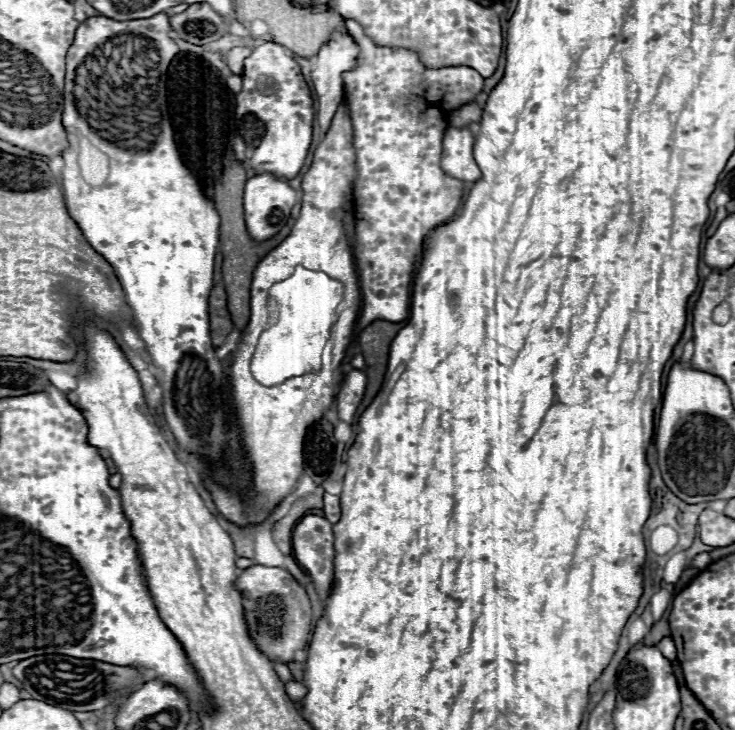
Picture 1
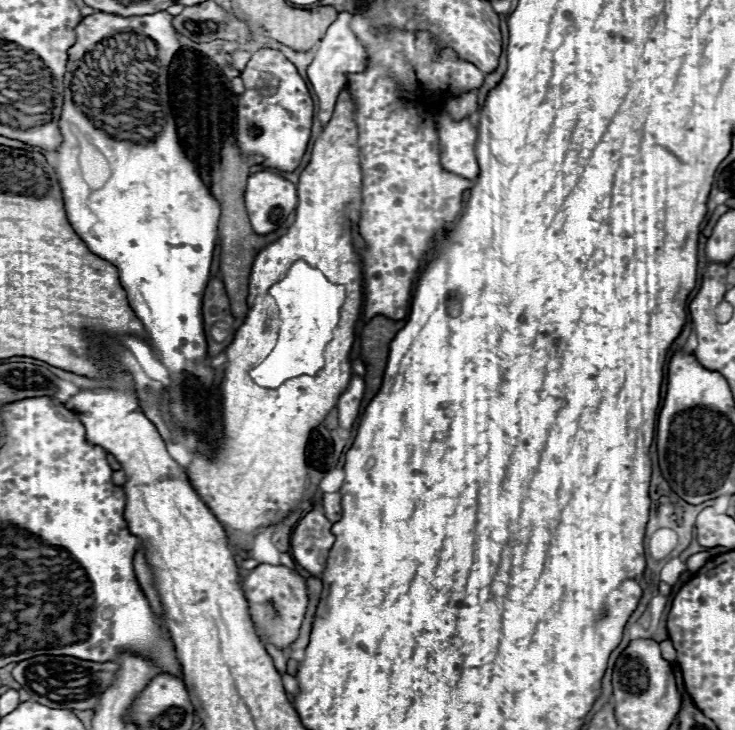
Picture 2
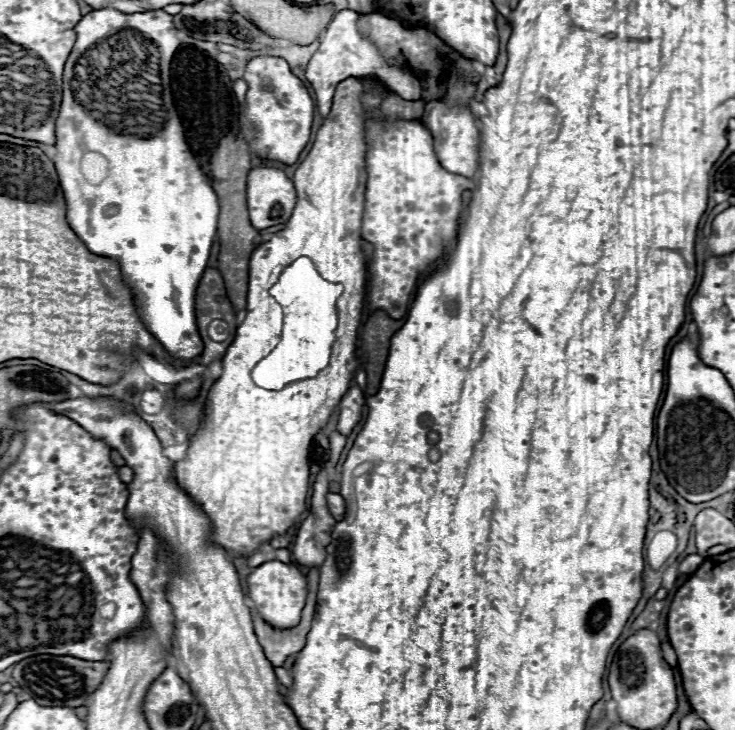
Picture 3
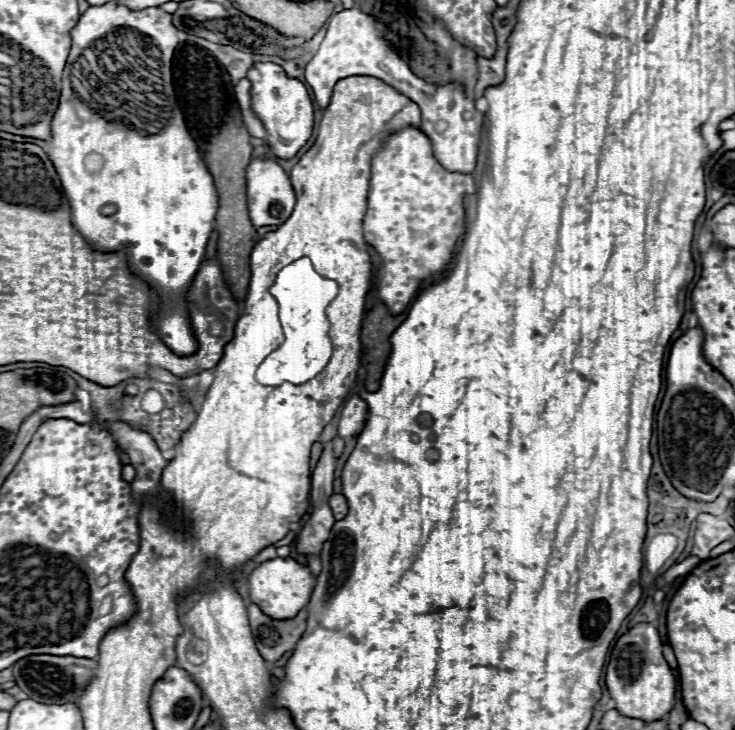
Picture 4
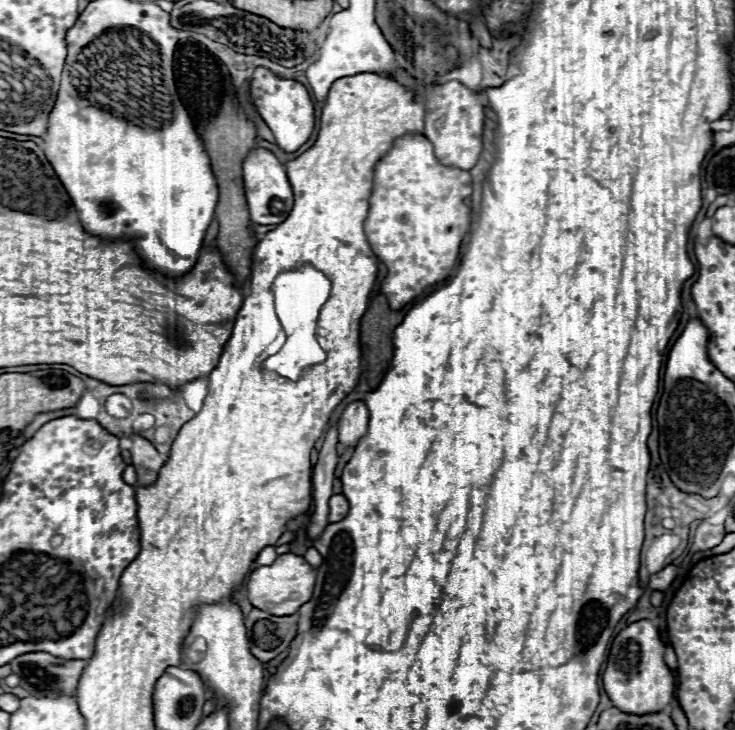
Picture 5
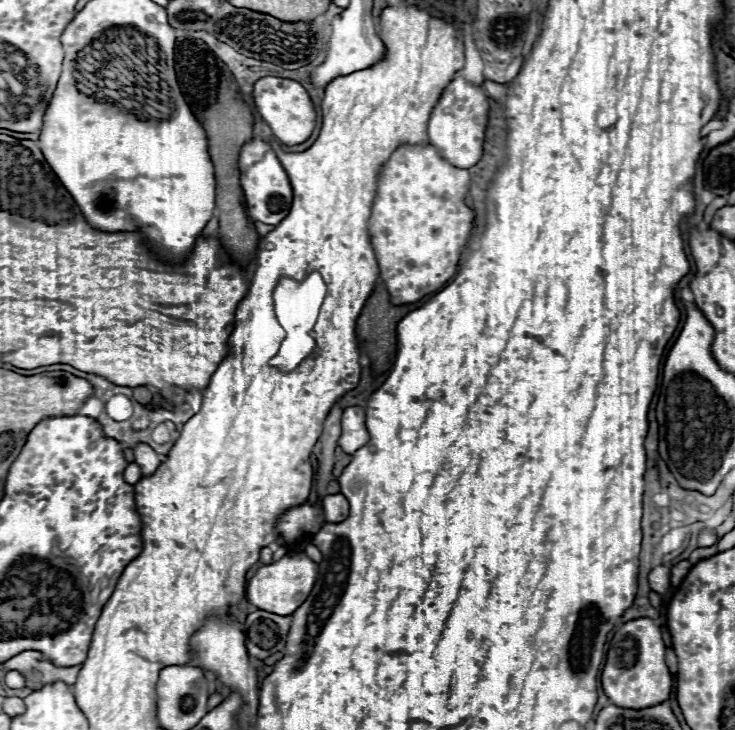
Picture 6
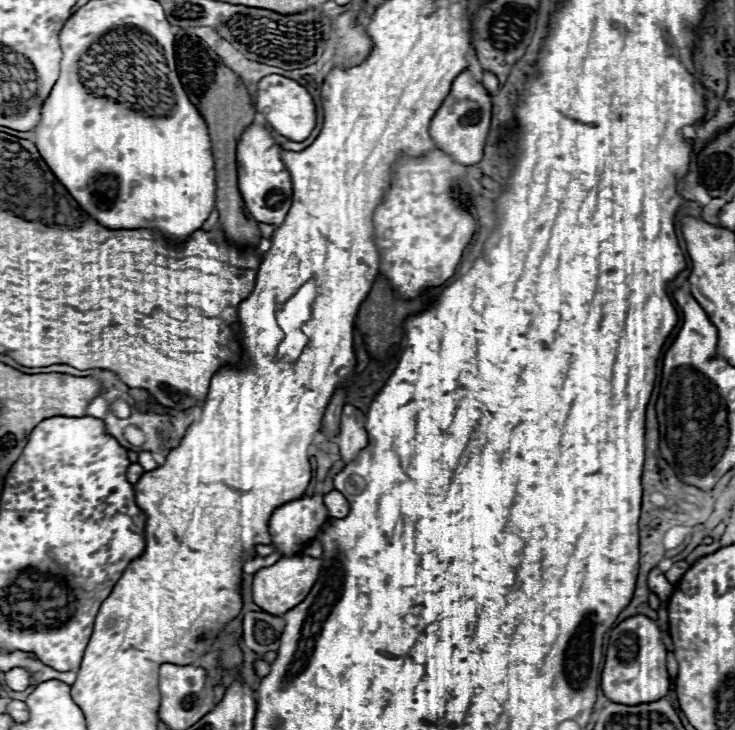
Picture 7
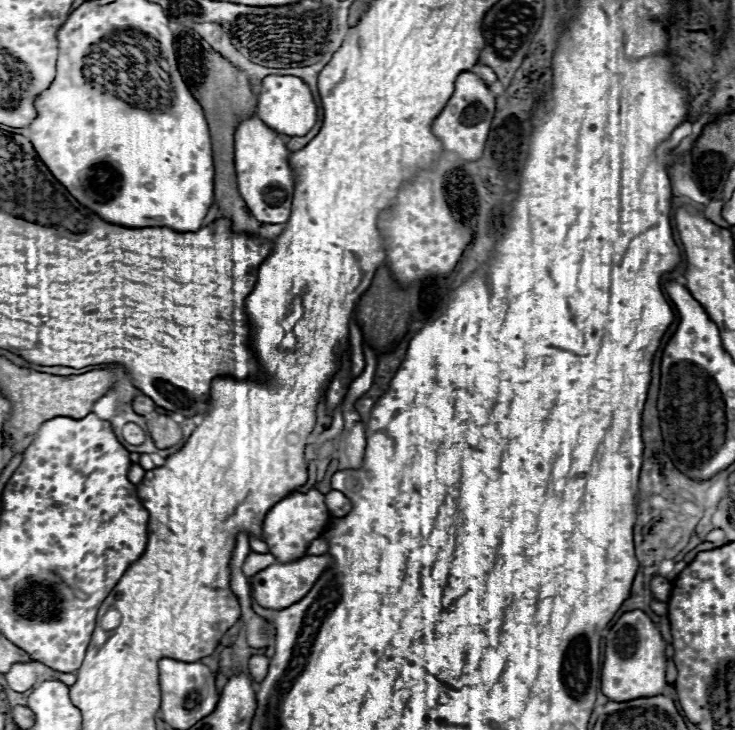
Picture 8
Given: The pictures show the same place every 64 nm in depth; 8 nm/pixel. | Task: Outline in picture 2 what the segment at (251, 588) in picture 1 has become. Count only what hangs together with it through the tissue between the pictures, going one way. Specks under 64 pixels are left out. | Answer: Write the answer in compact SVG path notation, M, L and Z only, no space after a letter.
M260 564L244 578L244 592L248 598L252 622L260 638L270 640L278 648L290 646L298 638L298 630L308 606L306 580L296 570L290 570L282 564Z

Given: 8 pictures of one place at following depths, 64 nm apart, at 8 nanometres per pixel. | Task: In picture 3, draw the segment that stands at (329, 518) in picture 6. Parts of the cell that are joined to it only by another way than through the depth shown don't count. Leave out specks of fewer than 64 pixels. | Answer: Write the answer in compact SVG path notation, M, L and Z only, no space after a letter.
M330 492L326 496L328 500L328 508L330 508L330 514L336 518L336 520L342 520L344 518L344 512L346 512L346 506L344 506L344 498L340 494L334 494Z

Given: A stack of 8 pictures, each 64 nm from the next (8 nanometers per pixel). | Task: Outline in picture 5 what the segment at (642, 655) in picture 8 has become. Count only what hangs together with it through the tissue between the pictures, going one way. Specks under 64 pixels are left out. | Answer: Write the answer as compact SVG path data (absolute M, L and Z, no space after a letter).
M650 620L632 622L614 638L608 654L608 666L602 674L602 686L612 704L628 714L660 712L672 702L674 676L664 664L664 642Z

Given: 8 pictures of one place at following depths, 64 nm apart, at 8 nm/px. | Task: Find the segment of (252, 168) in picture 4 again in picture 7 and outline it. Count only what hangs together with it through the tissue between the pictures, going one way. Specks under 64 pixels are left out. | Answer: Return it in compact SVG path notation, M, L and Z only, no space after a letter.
M250 124L240 136L236 148L240 194L252 218L264 224L282 224L292 204L292 182L280 158L280 150L282 148L276 144L272 134L260 124Z

